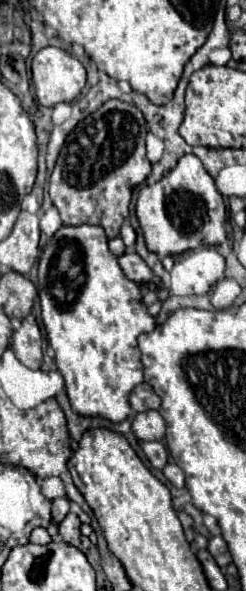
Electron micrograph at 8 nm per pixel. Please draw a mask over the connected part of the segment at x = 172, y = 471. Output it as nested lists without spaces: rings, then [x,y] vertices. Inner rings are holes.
[[[166,464],[162,472],[176,488],[184,488],[184,472],[176,464]]]

